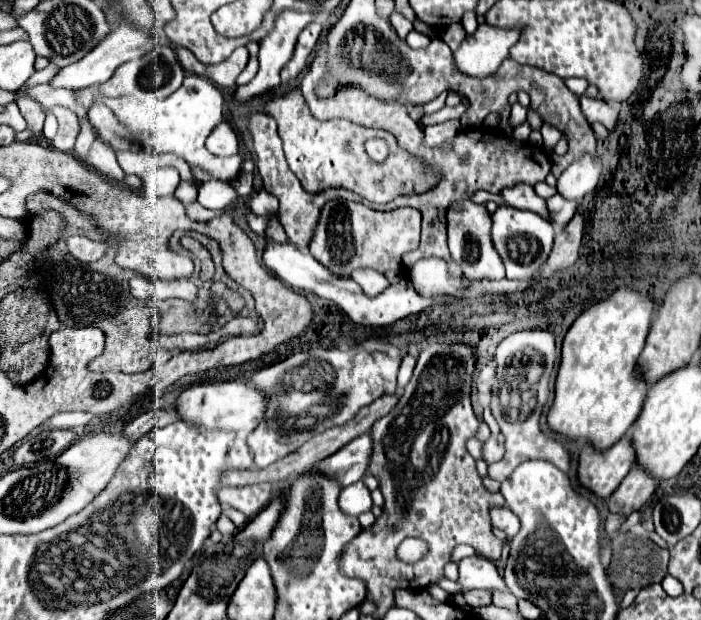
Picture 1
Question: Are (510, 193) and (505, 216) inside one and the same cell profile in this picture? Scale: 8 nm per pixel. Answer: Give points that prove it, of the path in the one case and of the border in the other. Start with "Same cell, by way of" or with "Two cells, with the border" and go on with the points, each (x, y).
Two cells, with the border (504, 205), (534, 212), (552, 223)

